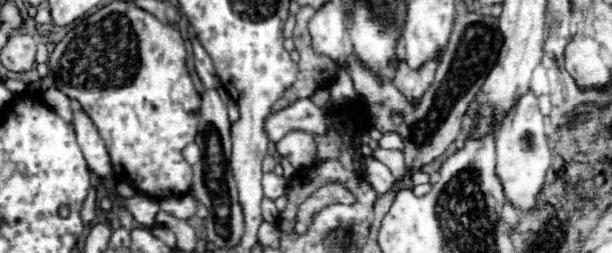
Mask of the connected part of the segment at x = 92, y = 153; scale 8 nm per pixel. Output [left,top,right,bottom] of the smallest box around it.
[73,111,115,183]

